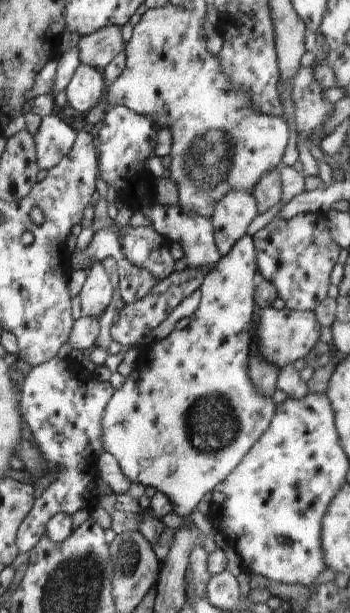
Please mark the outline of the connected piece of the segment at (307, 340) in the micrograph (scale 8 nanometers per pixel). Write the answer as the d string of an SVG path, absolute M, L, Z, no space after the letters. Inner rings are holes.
M264 308L260 310L256 322L256 350L268 364L274 364L278 369L295 364L300 358L304 359L321 336L321 324L316 320L314 311Z

